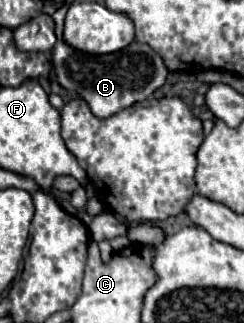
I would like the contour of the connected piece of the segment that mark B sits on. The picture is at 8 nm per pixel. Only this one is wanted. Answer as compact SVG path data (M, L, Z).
M58 41L52 49L52 67L56 81L70 93L86 99L92 113L100 119L148 99L156 89L164 85L168 77L168 69L162 63L162 57L150 45L138 41L110 55L88 55L66 45L64 41Z

